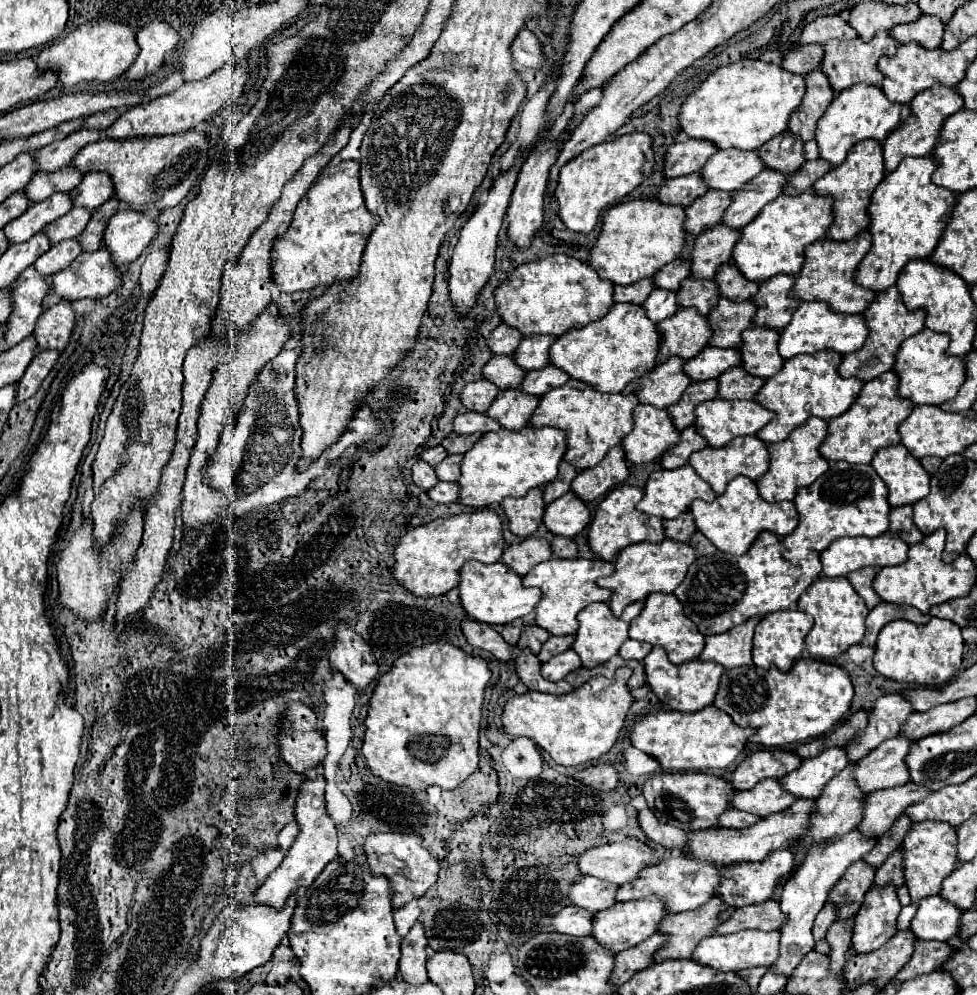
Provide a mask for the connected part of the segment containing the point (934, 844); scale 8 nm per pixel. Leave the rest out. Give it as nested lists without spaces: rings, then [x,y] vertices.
[[[925,821],[915,823],[911,831],[907,833],[903,841],[903,869],[905,869],[905,885],[909,887],[911,904],[903,907],[897,919],[897,930],[909,929],[911,920],[915,916],[919,901],[923,897],[937,895],[941,891],[941,883],[945,877],[951,875],[951,871],[959,865],[957,857],[957,829],[947,823],[937,821]]]

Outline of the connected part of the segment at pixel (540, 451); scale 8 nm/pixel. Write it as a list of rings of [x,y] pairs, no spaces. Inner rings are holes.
[[[523,427],[521,431],[499,429],[497,433],[485,433],[463,457],[461,463],[461,493],[459,503],[469,507],[489,507],[501,503],[505,497],[523,497],[533,487],[543,487],[557,477],[557,467],[567,451],[567,433],[555,427]]]

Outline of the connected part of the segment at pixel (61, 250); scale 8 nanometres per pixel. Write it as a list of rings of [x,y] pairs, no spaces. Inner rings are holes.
[[[65,239],[61,243],[51,245],[51,249],[47,253],[43,253],[37,261],[35,261],[35,269],[39,273],[43,273],[45,277],[55,275],[57,271],[65,269],[67,265],[71,265],[71,261],[81,253],[81,243],[79,239]]]

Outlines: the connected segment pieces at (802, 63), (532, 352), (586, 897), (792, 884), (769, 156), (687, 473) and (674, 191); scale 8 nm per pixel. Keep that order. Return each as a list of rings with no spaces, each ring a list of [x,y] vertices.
[[[819,43],[801,45],[801,47],[797,47],[785,55],[783,69],[791,71],[791,73],[807,75],[807,73],[819,69],[821,61],[823,61],[823,45],[819,45]]]
[[[551,335],[525,337],[513,355],[517,365],[521,365],[525,371],[547,367],[549,365],[549,349],[557,339],[559,337],[551,337]]]
[[[587,875],[571,887],[569,901],[573,905],[579,905],[579,907],[585,907],[591,911],[603,911],[617,903],[617,899],[615,899],[617,891],[619,891],[619,885]]]
[[[855,827],[845,835],[827,839],[827,841],[821,841],[821,843],[815,843],[809,847],[805,861],[801,863],[801,867],[797,867],[797,871],[783,885],[783,891],[781,891],[781,909],[789,915],[789,921],[781,927],[781,957],[775,965],[771,965],[771,969],[775,969],[775,973],[791,975],[793,969],[801,963],[803,955],[807,955],[813,949],[815,939],[811,935],[811,927],[813,927],[815,915],[825,905],[829,891],[843,877],[847,867],[851,863],[863,859],[875,847],[875,843],[877,843],[877,837],[867,837],[865,833],[861,833]]]
[[[781,133],[779,137],[773,137],[759,149],[763,161],[767,167],[777,169],[785,175],[791,175],[801,169],[805,163],[805,149],[803,149],[803,139],[795,137],[791,133]]]
[[[687,463],[679,469],[667,471],[667,469],[659,469],[655,473],[649,475],[649,481],[645,485],[645,497],[639,501],[637,509],[647,513],[647,515],[657,515],[661,519],[675,519],[681,513],[689,511],[691,503],[695,499],[703,499],[703,501],[713,501],[717,495],[713,493],[713,489],[695,473],[695,469]]]
[[[691,173],[691,175],[667,179],[667,183],[661,187],[657,199],[663,203],[689,207],[697,197],[705,195],[707,191],[709,191],[709,187],[703,181],[701,173]]]

